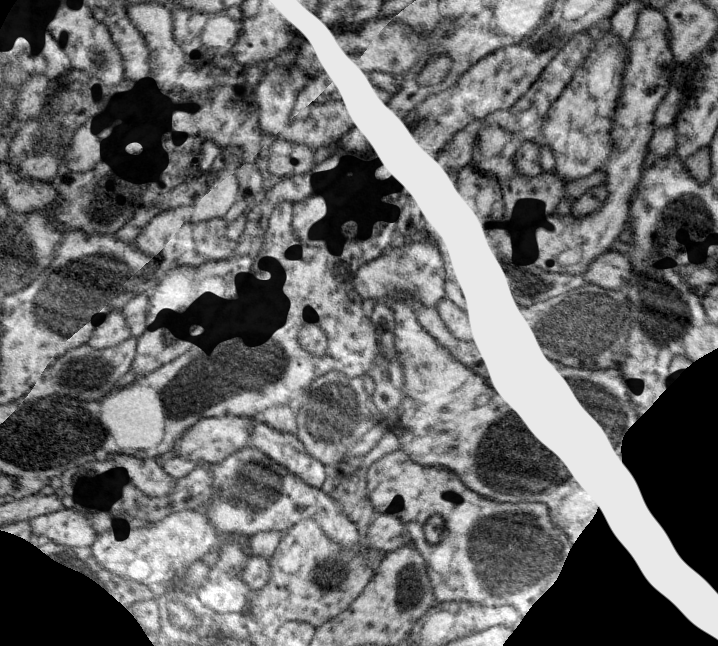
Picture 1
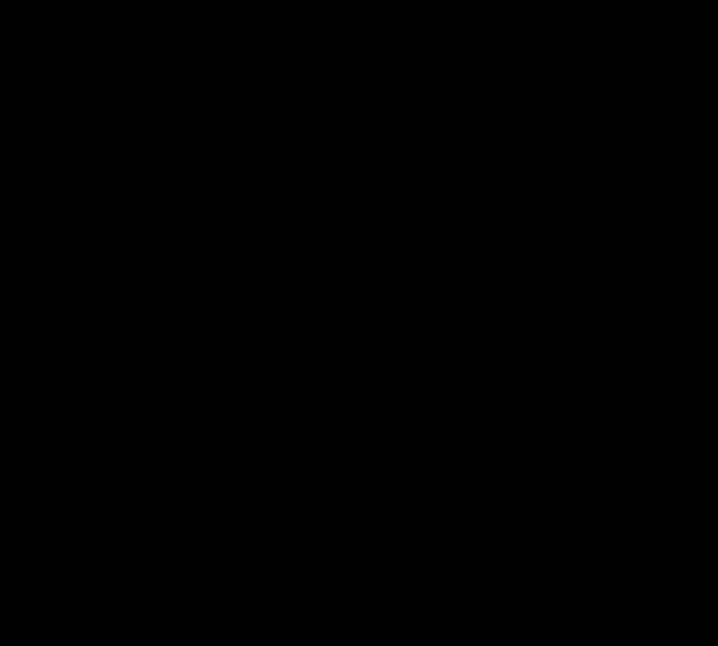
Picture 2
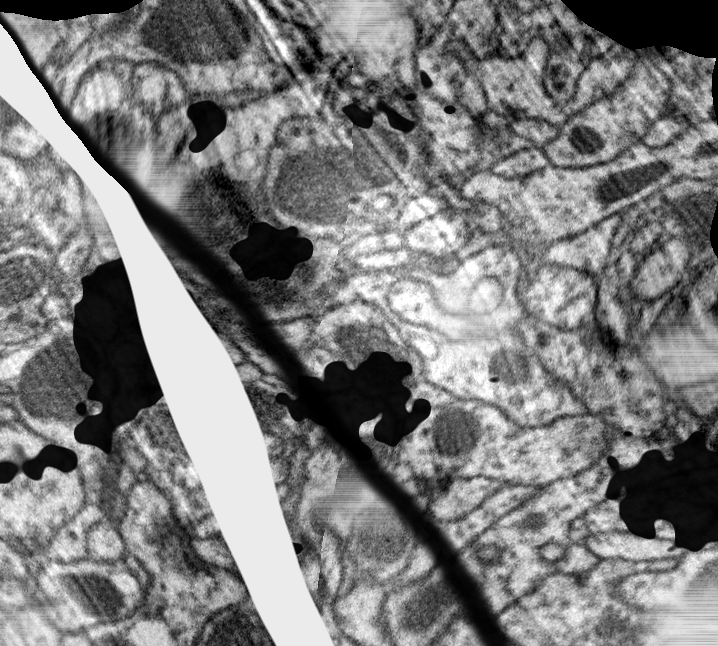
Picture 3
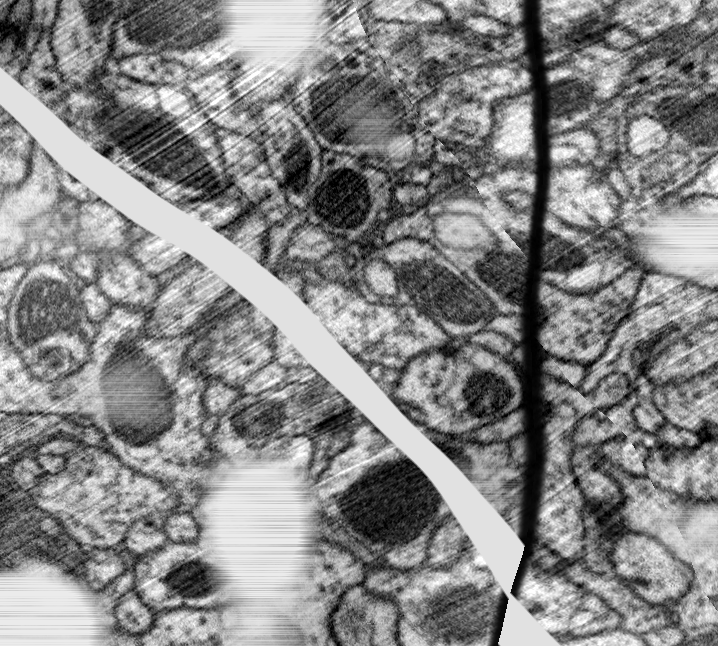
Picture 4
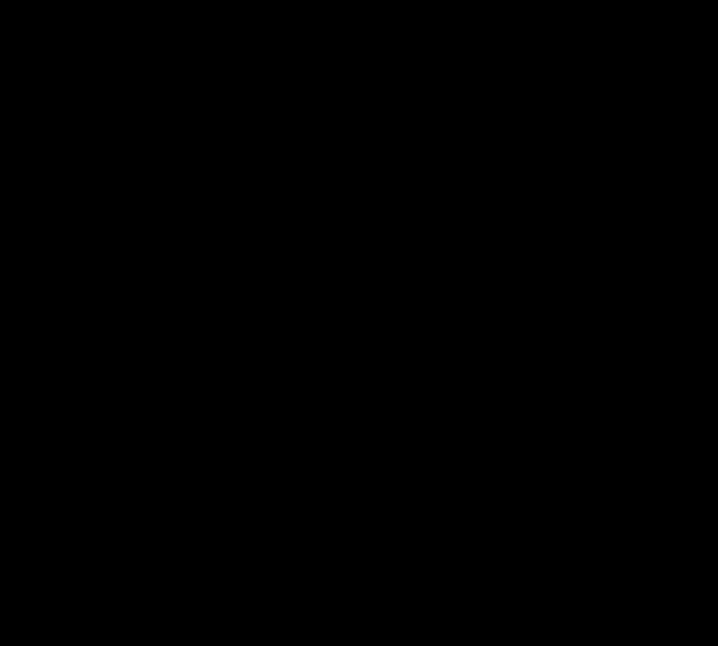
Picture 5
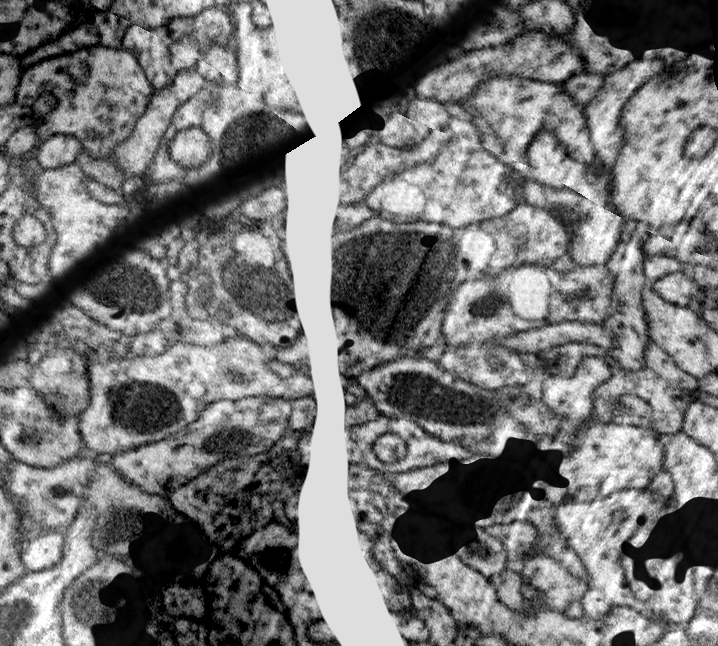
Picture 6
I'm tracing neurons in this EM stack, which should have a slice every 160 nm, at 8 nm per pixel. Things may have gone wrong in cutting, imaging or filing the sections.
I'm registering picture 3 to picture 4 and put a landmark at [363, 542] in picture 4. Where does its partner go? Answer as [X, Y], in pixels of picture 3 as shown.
[308, 553]

